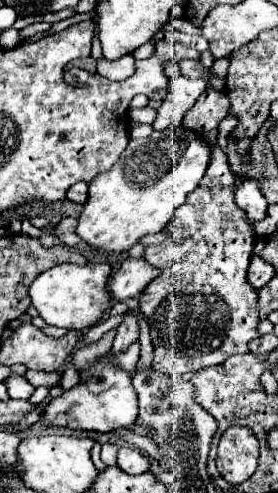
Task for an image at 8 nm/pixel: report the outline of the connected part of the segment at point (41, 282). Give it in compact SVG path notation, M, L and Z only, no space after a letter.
M58 264L46 272L42 272L28 290L32 306L38 310L40 318L58 328L66 330L82 330L88 326L96 326L102 320L106 308L110 308L110 266L108 264Z

